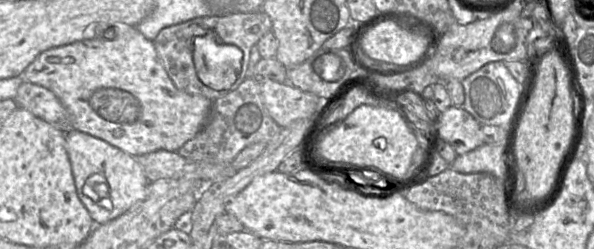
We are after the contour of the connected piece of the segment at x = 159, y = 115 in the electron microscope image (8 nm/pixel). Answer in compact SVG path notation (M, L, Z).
M116 23L116 25L110 26L117 28L117 37L115 39L84 39L71 44L50 48L40 53L34 61L27 66L21 76L24 81L41 85L51 90L67 109L70 122L75 130L100 138L134 157L161 149L177 151L203 128L207 122L214 100L203 95L189 94L178 89L160 62L153 41L147 39L135 26L124 23Z

